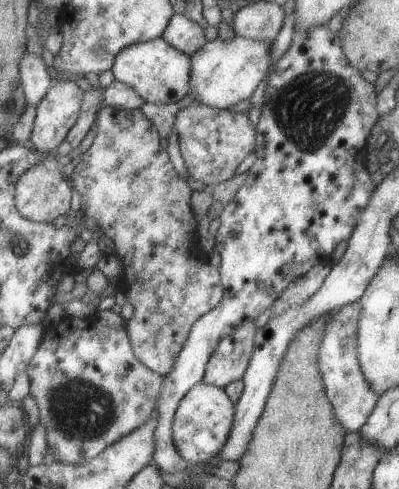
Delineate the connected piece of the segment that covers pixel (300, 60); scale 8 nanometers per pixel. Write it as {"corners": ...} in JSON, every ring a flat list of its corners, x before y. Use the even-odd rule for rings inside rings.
{"corners":[[327,23,312,26,306,31,293,28,291,43,275,62,263,93,255,126,256,159,246,171,243,184,218,217,220,223,214,234,214,249,220,254,218,268,225,289,222,300,194,324,175,368,165,376,162,395,156,406,158,430,154,462,163,473,178,473,191,465,176,447,174,420,185,395,193,386,204,382,207,365,217,343,246,319,254,321,265,308,271,307,271,303,295,278,302,277,315,264,328,262,335,246,348,240,359,213,366,207,375,188,365,166,365,155,369,150,366,139,379,116,375,105,374,86,349,64,342,51,338,31,332,31]]}

